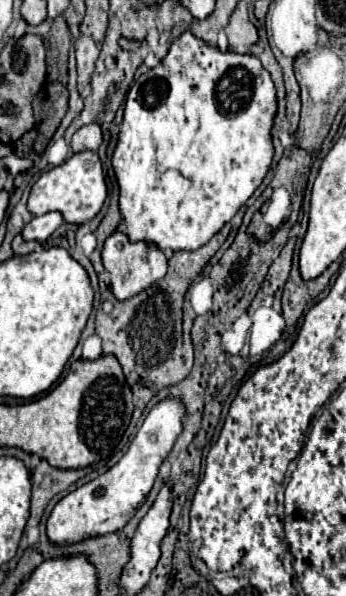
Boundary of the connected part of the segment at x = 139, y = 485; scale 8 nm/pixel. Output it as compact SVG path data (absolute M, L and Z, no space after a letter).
M167 398L159 402L155 408L151 408L127 454L113 468L109 468L109 472L83 484L75 492L69 492L63 500L55 504L47 520L49 542L59 546L71 546L85 538L105 536L121 530L135 516L137 506L147 498L149 490L153 488L161 462L171 452L173 442L181 434L183 416L185 408L181 400L175 398Z

